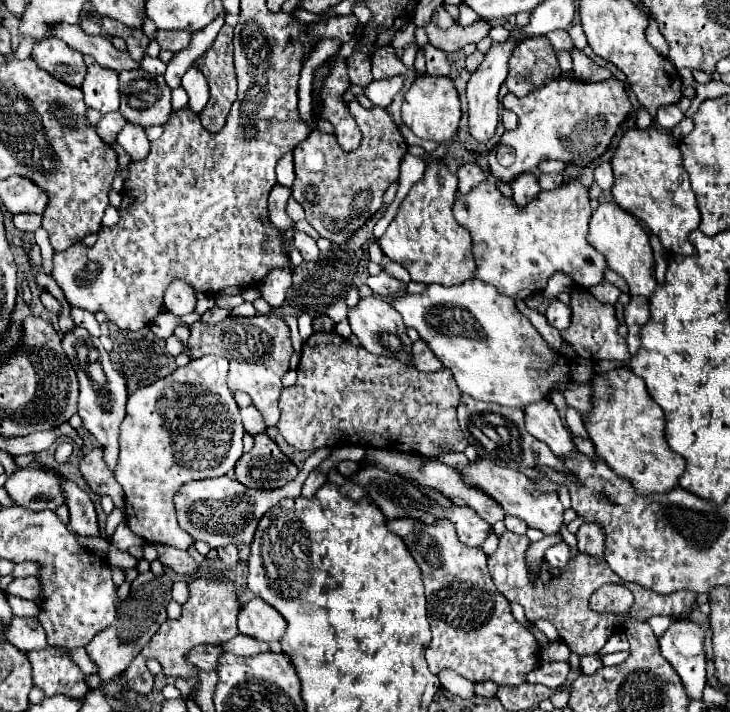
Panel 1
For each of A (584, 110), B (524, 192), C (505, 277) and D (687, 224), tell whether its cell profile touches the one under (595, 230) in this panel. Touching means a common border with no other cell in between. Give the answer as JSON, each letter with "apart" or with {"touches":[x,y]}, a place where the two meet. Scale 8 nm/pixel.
{"A":"apart","B":"apart","C":{"touches":[591,244]},"D":{"touches":[631,214]}}

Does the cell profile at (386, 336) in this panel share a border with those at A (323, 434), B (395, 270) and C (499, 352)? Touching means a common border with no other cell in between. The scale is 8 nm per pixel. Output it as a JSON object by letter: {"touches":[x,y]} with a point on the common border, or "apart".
{"A":{"touches":[383,355]},"B":"apart","C":{"touches":[397,313]}}

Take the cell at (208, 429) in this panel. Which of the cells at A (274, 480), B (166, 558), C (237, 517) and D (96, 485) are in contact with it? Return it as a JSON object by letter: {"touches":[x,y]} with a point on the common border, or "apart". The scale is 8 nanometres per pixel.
{"A":{"touches":[237,460]},"B":{"touches":[170,546]},"C":{"touches":[175,506]},"D":{"touches":[121,489]}}

